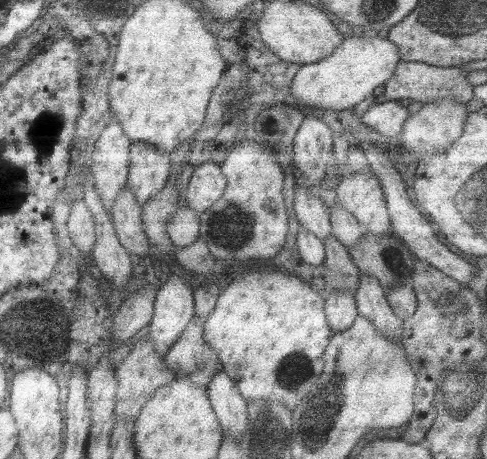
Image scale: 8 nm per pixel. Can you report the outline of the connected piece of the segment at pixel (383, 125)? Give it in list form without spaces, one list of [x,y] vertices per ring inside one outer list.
[[[388,100],[369,106],[359,115],[359,118],[362,122],[362,130],[368,126],[393,142],[399,136],[404,121],[408,118],[408,110],[405,102]]]

